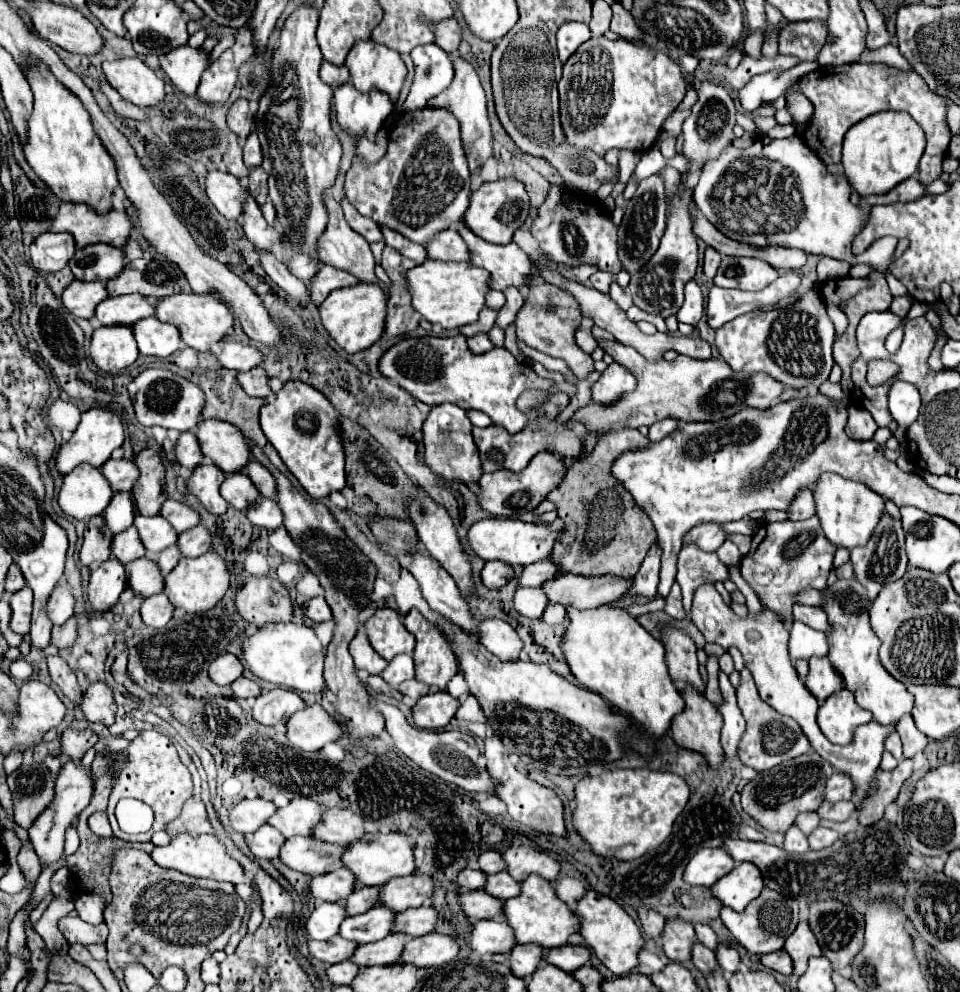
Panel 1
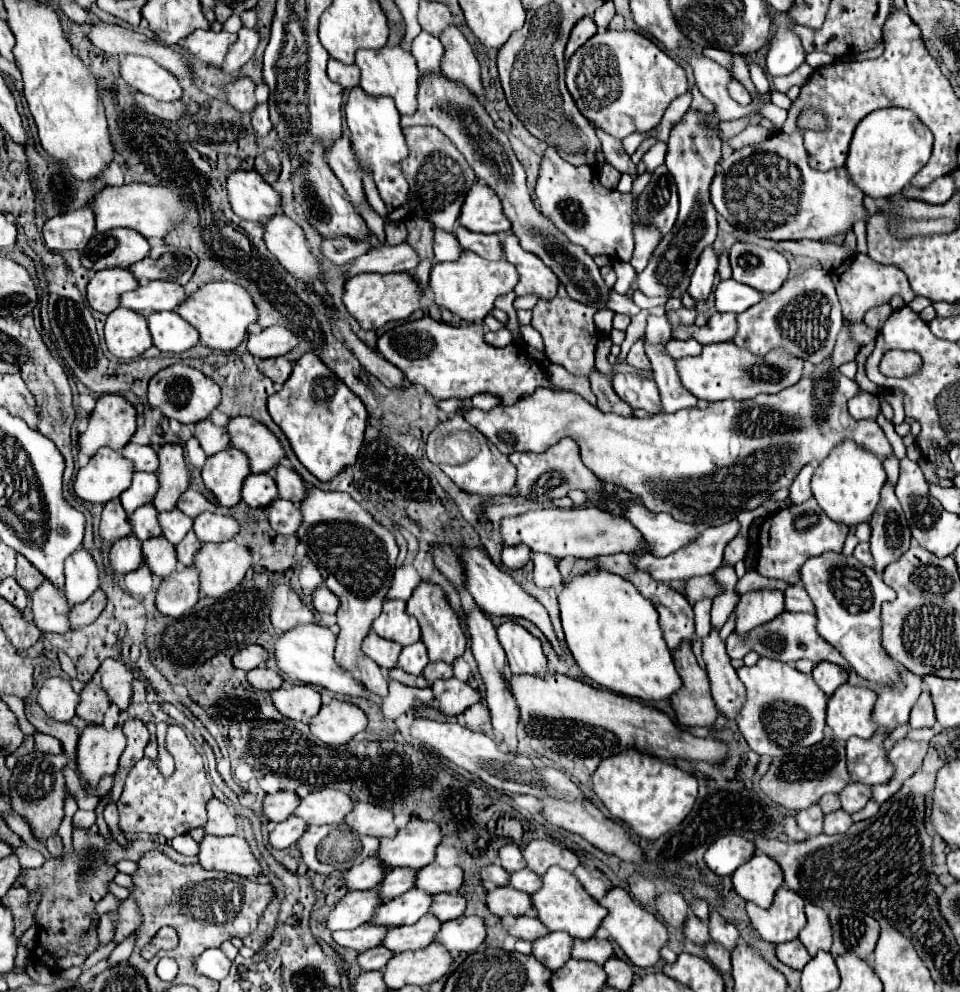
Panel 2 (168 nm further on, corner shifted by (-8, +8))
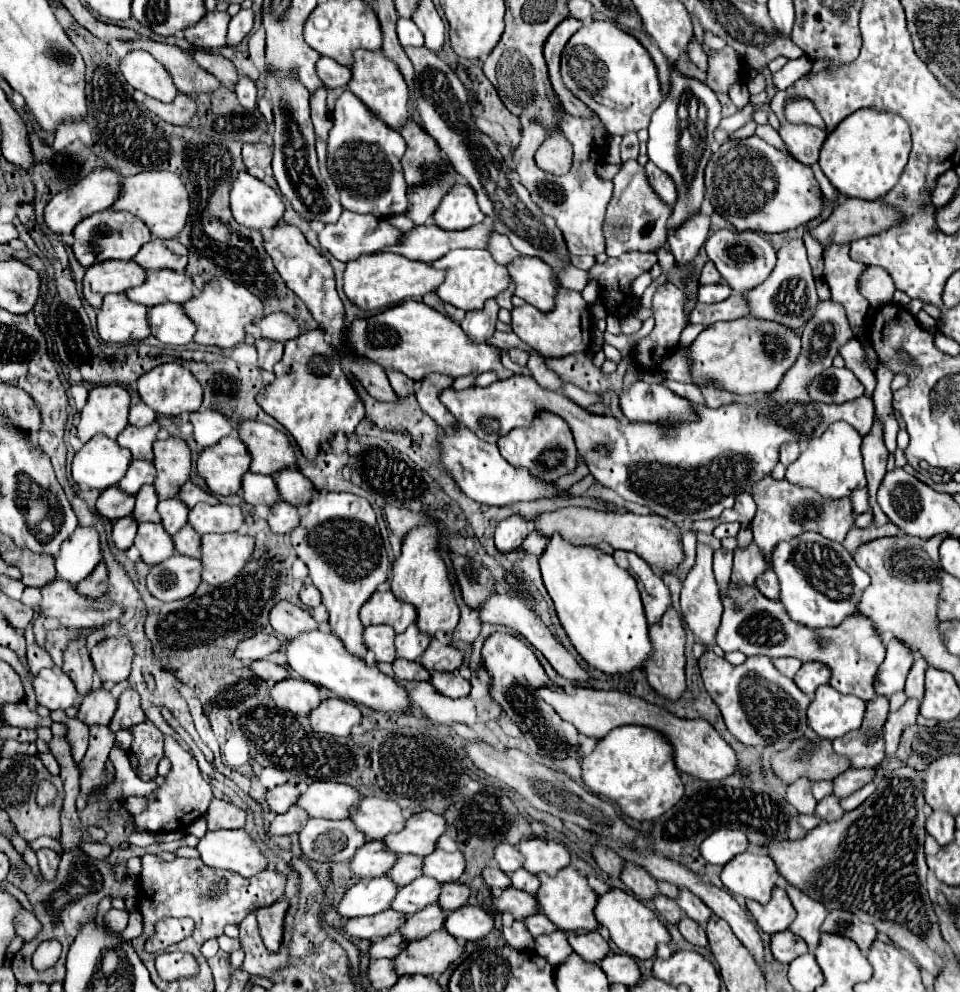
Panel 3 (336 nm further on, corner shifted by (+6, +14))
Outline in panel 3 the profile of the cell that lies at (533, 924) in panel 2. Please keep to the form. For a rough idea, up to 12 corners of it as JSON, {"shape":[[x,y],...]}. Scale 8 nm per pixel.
{"shape":[[542,912],[526,918],[532,936],[560,930]]}

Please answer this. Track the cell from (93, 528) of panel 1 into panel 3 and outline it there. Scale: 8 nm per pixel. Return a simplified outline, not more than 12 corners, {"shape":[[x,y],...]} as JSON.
{"shape":[[118,484],[102,492],[96,510],[110,520],[130,516],[134,496]]}

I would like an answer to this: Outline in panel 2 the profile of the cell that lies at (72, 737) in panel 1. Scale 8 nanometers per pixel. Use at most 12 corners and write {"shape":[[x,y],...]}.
{"shape":[[98,680],[80,694],[76,714],[90,726],[102,724],[110,702]]}

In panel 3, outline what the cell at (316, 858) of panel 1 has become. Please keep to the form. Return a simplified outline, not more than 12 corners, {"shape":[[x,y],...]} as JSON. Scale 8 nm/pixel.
{"shape":[[310,818],[302,852],[318,862],[348,862],[362,844],[348,818]]}

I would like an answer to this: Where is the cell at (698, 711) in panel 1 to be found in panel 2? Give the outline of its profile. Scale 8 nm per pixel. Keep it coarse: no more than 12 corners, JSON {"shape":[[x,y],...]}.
{"shape":[[688,644],[674,654],[682,688],[672,696],[680,726],[714,726],[710,680]]}

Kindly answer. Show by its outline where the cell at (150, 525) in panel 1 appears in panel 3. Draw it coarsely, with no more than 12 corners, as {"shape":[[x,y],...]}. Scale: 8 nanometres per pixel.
{"shape":[[176,498],[160,500],[158,512],[168,534],[188,520],[188,506]]}

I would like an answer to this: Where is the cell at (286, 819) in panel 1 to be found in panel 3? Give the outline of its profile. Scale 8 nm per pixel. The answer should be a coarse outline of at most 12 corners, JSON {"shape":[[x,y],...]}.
{"shape":[[314,782],[296,804],[312,818],[340,820],[360,792],[348,784]]}

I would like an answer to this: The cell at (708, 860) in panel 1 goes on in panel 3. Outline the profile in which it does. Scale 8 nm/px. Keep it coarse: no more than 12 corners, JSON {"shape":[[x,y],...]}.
{"shape":[[720,828],[700,846],[710,864],[728,864],[748,848],[740,830]]}

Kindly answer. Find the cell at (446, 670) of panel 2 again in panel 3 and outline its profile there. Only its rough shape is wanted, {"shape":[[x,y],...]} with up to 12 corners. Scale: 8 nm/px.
{"shape":[[436,638],[420,662],[428,670],[458,670],[464,654]]}

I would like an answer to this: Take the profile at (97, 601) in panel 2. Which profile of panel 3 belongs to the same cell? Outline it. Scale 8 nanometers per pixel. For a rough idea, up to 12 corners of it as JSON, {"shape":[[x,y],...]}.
{"shape":[[100,562],[76,588],[88,598],[102,598],[108,588],[108,570]]}

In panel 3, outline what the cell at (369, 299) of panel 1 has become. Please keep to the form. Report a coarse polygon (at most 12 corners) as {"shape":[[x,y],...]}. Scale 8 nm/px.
{"shape":[[392,252],[348,262],[344,292],[384,310],[434,292],[446,272]]}

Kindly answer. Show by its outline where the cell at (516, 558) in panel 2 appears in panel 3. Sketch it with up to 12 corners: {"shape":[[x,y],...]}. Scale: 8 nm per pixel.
{"shape":[[512,514],[496,528],[500,552],[520,548],[530,532],[524,516]]}

